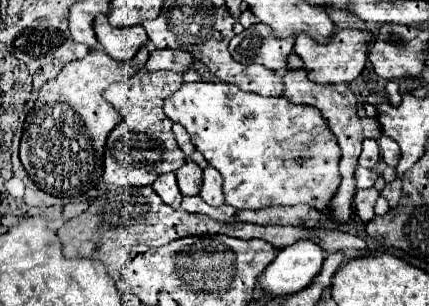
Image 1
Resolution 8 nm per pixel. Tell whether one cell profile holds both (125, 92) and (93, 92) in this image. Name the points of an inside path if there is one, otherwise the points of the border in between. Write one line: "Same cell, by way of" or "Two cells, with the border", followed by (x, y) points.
Two cells, with the border (111, 132), (117, 124), (120, 124), (122, 116), (105, 100), (103, 92), (113, 84), (131, 79), (131, 76), (134, 76), (136, 71)

